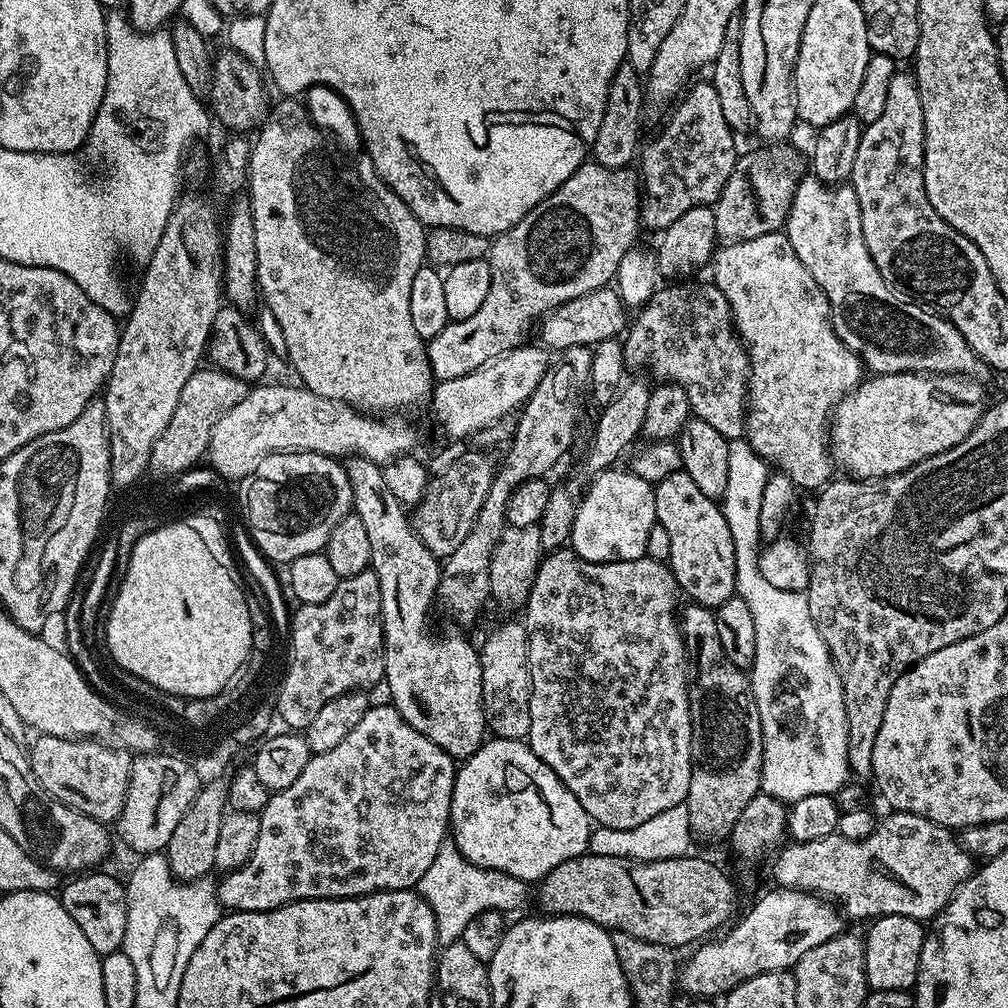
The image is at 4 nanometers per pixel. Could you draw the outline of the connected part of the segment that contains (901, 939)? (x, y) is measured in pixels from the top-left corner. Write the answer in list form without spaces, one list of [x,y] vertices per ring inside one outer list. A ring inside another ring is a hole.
[[[878,916],[867,925],[864,942],[864,973],[873,992],[903,992],[916,983],[926,928],[909,916]]]

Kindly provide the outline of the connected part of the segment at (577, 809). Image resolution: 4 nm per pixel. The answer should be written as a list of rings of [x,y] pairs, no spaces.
[[[485,739],[479,751],[459,765],[452,791],[450,836],[465,860],[479,868],[504,872],[525,882],[540,882],[564,862],[577,860],[587,853],[593,831],[594,821],[580,805],[580,799],[546,762],[532,753],[524,740]]]

